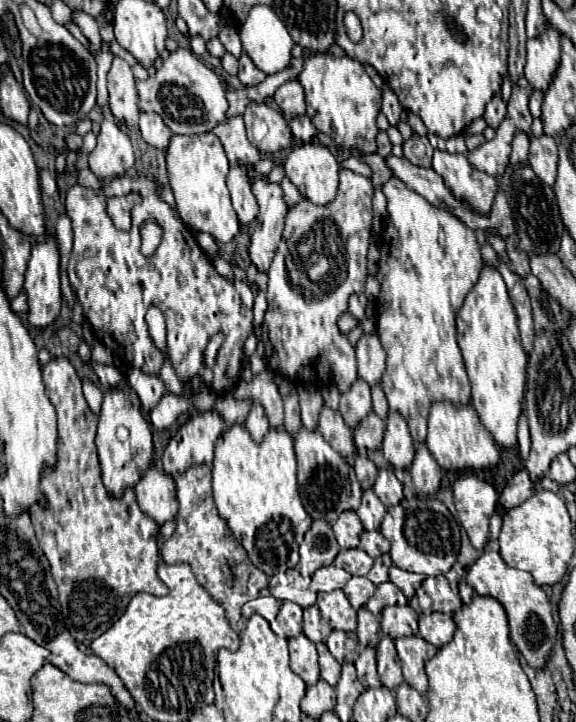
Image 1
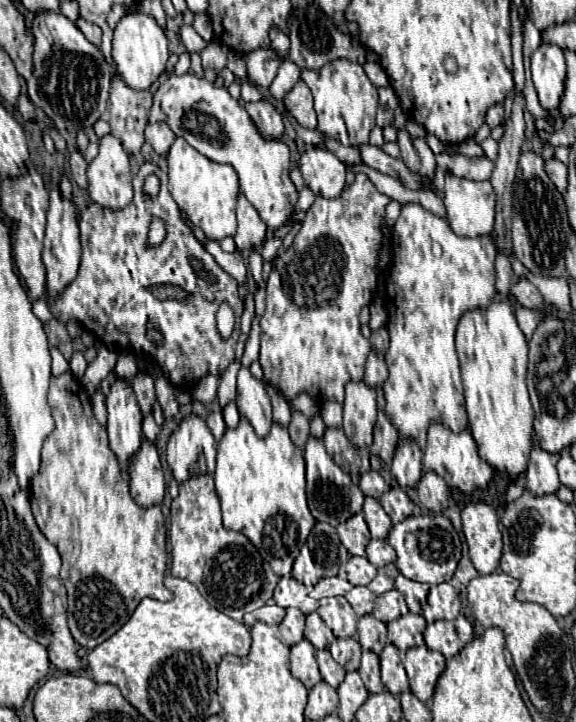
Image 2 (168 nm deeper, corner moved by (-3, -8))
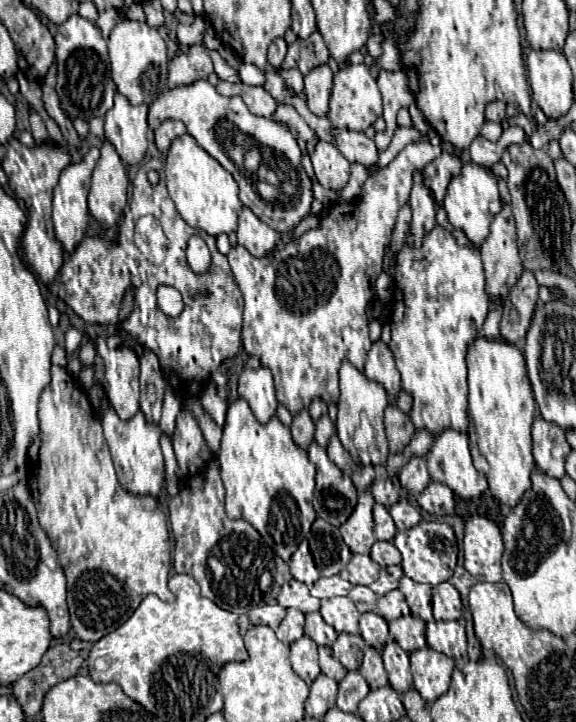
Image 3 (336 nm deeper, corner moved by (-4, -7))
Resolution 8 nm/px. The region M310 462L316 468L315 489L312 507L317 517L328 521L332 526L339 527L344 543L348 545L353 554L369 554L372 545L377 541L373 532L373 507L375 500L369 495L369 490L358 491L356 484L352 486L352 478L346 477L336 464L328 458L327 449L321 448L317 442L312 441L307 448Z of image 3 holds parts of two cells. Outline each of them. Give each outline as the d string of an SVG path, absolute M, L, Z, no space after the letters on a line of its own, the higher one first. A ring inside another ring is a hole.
M312 441L307 448L310 462L316 468L312 507L317 517L339 527L356 508L358 487L328 458L327 449Z
M369 490L358 492L356 508L344 524L339 526L340 535L353 554L369 554L377 541L373 532L373 507L375 500Z

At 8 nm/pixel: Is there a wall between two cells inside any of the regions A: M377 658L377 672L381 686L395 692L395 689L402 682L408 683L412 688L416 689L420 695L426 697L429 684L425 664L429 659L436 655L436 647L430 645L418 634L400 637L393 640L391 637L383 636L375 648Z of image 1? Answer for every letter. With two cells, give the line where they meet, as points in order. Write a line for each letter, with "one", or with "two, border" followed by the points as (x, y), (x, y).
A: two, border (395, 640), (394, 646), (405, 681)

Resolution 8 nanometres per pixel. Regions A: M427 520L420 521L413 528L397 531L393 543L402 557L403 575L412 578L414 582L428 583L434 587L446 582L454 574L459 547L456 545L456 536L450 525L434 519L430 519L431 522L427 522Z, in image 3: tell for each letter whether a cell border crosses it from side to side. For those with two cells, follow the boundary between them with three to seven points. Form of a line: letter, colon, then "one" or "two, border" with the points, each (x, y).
A: one

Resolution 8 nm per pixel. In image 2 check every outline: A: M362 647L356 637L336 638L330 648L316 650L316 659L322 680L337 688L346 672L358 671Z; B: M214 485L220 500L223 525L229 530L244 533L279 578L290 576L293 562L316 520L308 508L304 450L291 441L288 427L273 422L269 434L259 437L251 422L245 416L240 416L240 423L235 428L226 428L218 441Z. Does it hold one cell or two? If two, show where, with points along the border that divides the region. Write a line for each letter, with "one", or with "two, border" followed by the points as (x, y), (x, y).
A: two, border (330, 648), (329, 652), (332, 657), (346, 671)
B: one

